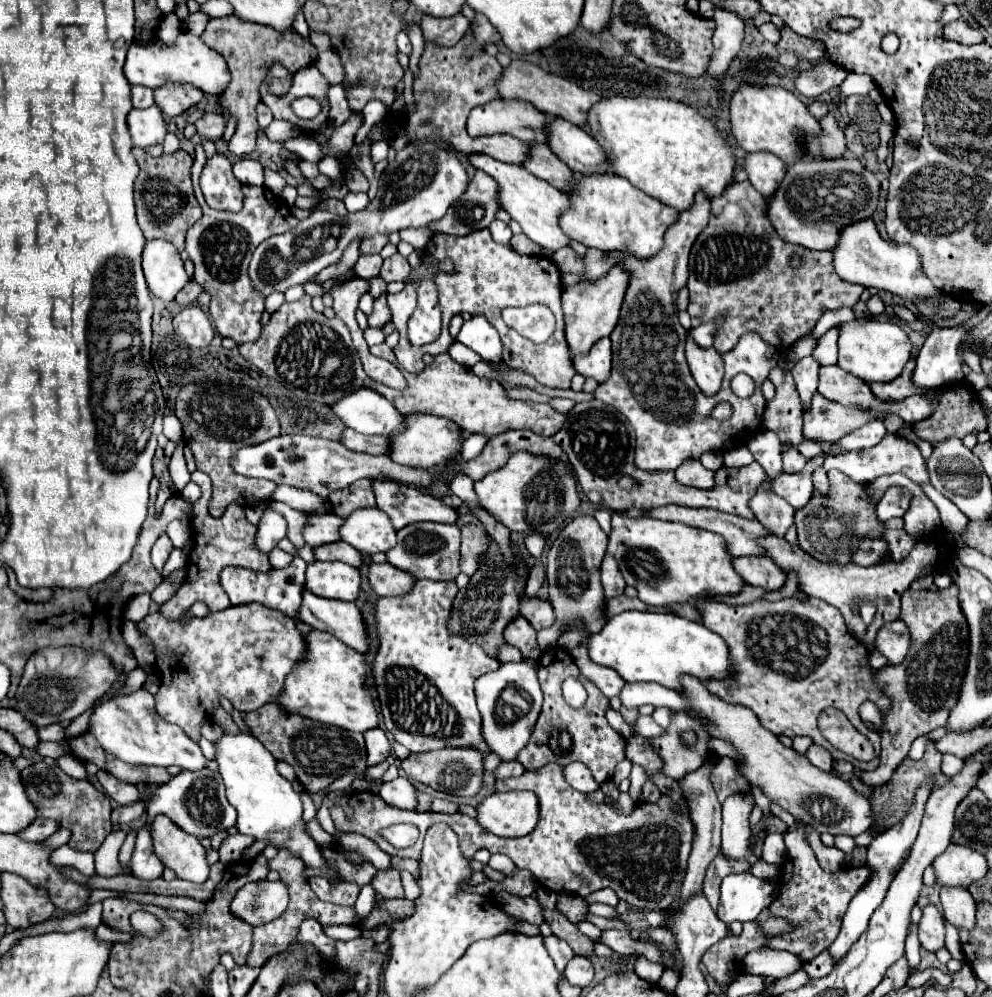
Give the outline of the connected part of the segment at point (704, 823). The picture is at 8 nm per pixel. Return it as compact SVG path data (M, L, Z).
M714 760L702 764L702 768L698 768L696 772L692 772L692 774L688 774L688 776L684 776L680 780L682 790L688 792L688 798L690 798L690 806L692 806L690 818L692 818L692 824L696 828L696 840L692 844L692 854L688 858L688 870L686 870L684 886L682 886L682 896L680 896L678 902L686 900L688 896L694 896L696 892L702 890L702 880L704 880L706 868L716 858L716 854L720 852L720 826L722 826L722 818L720 818L720 802L718 802L718 798L714 794L714 788L710 784L710 770L712 770L712 766L714 766Z

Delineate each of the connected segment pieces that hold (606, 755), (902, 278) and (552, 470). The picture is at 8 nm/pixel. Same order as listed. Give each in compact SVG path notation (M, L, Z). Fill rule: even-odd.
M550 648L538 658L538 680L544 692L544 706L536 722L536 728L530 736L530 742L520 750L518 760L524 764L526 770L536 770L550 762L566 766L572 760L578 760L588 766L588 770L592 772L598 784L608 782L614 774L616 764L626 758L624 756L626 740L606 720L606 710L610 708L608 698L594 684L590 684L590 680L586 680L580 674L576 664L572 662L570 652L564 648ZM566 676L574 676L584 684L588 692L588 700L582 708L572 708L566 704L562 690L560 690Z
M862 220L858 224L846 226L840 232L840 240L838 246L834 248L834 268L836 274L842 280L854 282L854 284L862 284L864 288L876 288L876 290L886 290L890 294L900 296L906 302L918 304L918 302L926 302L930 306L938 308L938 316L944 320L952 320L958 316L958 312L962 310L960 300L954 300L952 296L942 294L922 272L922 260L920 254L908 246L908 244L892 244L886 242L878 230L874 220Z
M526 450L514 452L504 468L500 468L500 470L488 474L484 480L476 482L474 490L476 490L482 506L512 532L530 530L536 534L552 534L552 532L560 530L566 524L566 520L570 518L570 514L576 512L580 506L580 486L578 486L578 480L574 476L572 468L566 462L552 460L546 456L536 456Z

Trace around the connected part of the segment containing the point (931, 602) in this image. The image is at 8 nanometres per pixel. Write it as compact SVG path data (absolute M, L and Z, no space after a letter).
M958 586L936 592L906 590L902 594L900 618L912 634L912 644L900 666L884 666L878 670L880 676L876 676L876 682L884 688L884 694L892 698L892 710L884 716L884 732L880 734L880 766L874 772L860 772L856 776L870 788L888 784L888 778L892 778L894 770L908 756L908 750L916 738L926 736L946 724L948 712L958 700L958 690L966 670L968 626L964 614L960 612Z

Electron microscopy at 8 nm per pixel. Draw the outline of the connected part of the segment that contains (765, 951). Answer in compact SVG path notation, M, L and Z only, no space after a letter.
M760 948L756 952L750 952L746 960L742 960L742 964L746 964L748 974L766 976L770 980L788 976L798 968L802 968L802 960L798 956L772 948Z

